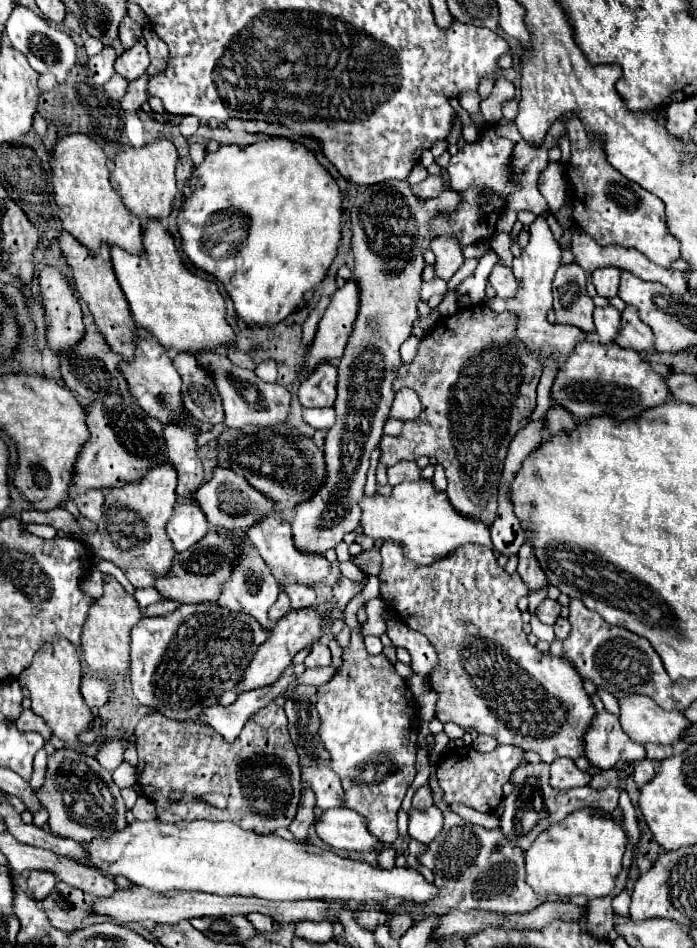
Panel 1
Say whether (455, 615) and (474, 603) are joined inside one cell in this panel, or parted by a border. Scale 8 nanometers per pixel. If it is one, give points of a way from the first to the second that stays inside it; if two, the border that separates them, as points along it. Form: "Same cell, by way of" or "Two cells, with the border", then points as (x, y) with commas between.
Same cell, by way of (466, 616)

